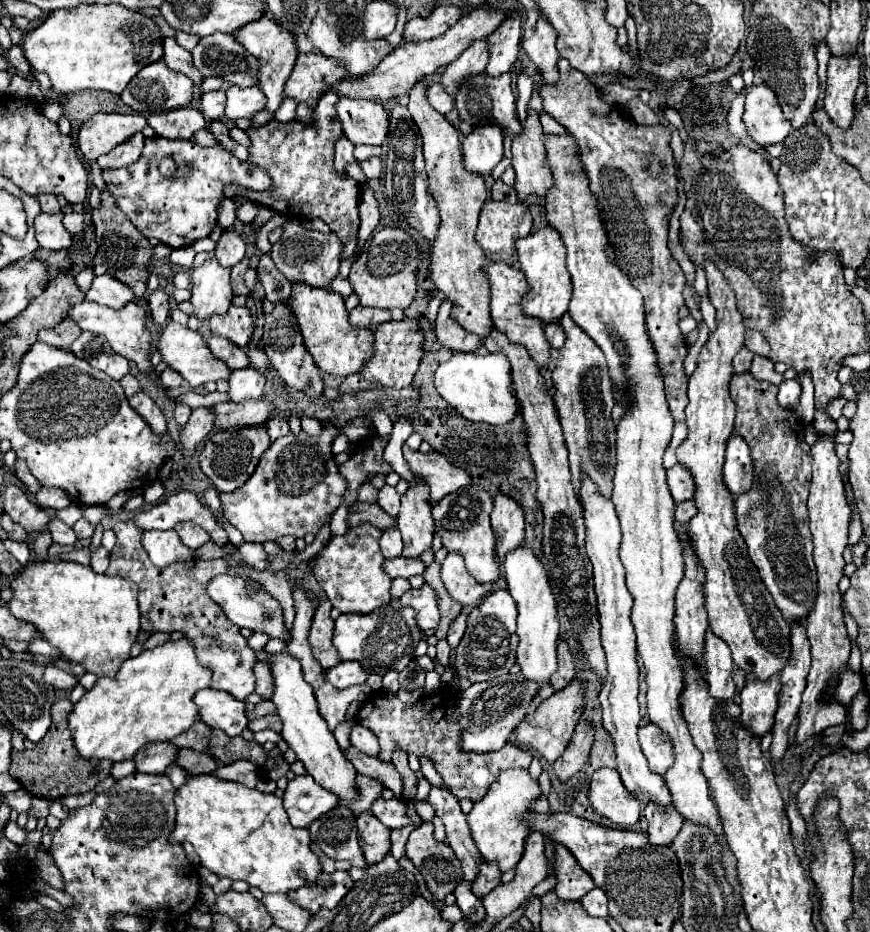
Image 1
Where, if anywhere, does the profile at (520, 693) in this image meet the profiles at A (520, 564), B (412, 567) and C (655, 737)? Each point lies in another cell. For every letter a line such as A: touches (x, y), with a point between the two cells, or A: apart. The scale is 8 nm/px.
A: touches (529, 680)
B: apart
C: apart

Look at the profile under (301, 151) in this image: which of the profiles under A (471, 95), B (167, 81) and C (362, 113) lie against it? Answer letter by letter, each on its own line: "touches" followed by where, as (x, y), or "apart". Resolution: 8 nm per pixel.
A: apart
B: apart
C: touches (338, 116)

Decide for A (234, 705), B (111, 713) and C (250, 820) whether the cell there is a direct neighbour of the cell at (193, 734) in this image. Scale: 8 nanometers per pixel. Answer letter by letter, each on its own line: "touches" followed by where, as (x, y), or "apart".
A: touches (204, 723)
B: touches (183, 731)
C: apart

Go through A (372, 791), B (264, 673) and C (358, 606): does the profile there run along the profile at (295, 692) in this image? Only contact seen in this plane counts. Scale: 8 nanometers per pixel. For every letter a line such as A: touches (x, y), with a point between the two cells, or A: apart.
A: touches (357, 791)
B: touches (272, 679)
C: apart

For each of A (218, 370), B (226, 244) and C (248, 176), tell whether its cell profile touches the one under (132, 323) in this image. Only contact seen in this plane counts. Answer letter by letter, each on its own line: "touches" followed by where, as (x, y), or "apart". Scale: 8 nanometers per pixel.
A: touches (153, 343)
B: apart
C: apart

